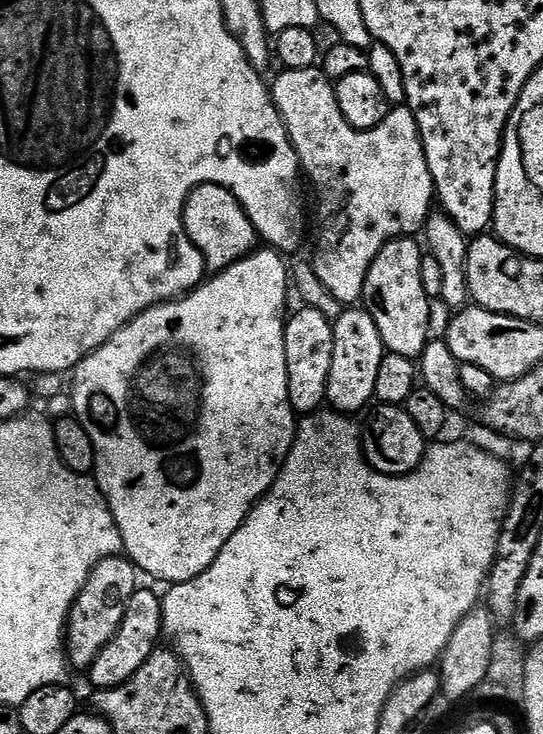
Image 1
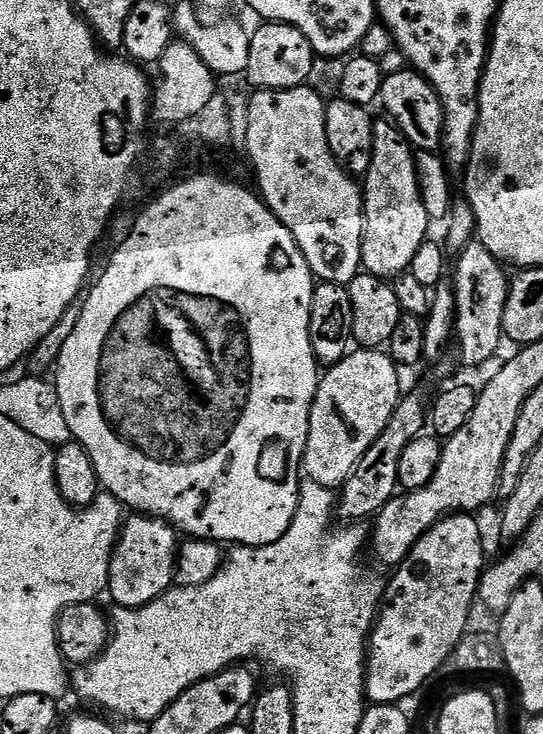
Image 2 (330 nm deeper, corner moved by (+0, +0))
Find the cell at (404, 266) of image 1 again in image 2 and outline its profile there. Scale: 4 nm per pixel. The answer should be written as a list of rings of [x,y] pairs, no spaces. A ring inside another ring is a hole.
[[[377,119],[375,126],[370,170],[362,177],[364,241],[360,258],[363,271],[371,276],[395,278],[411,269],[418,246],[429,239],[430,221],[416,173],[417,153],[391,120]]]

